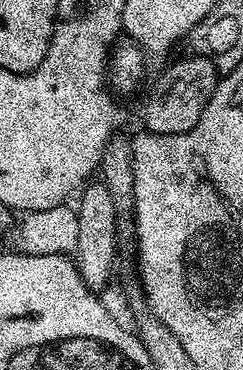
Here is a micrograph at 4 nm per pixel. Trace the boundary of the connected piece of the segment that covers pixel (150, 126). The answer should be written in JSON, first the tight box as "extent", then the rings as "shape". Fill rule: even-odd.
{"extent":[143,56,221,135],"shape":[[[190,56],[183,57],[180,61],[172,60],[154,78],[150,86],[151,94],[143,105],[143,121],[147,124],[144,125],[146,132],[157,135],[181,135],[192,129],[197,119],[201,119],[201,111],[207,106],[216,87],[219,86],[221,74],[209,58]]]}

